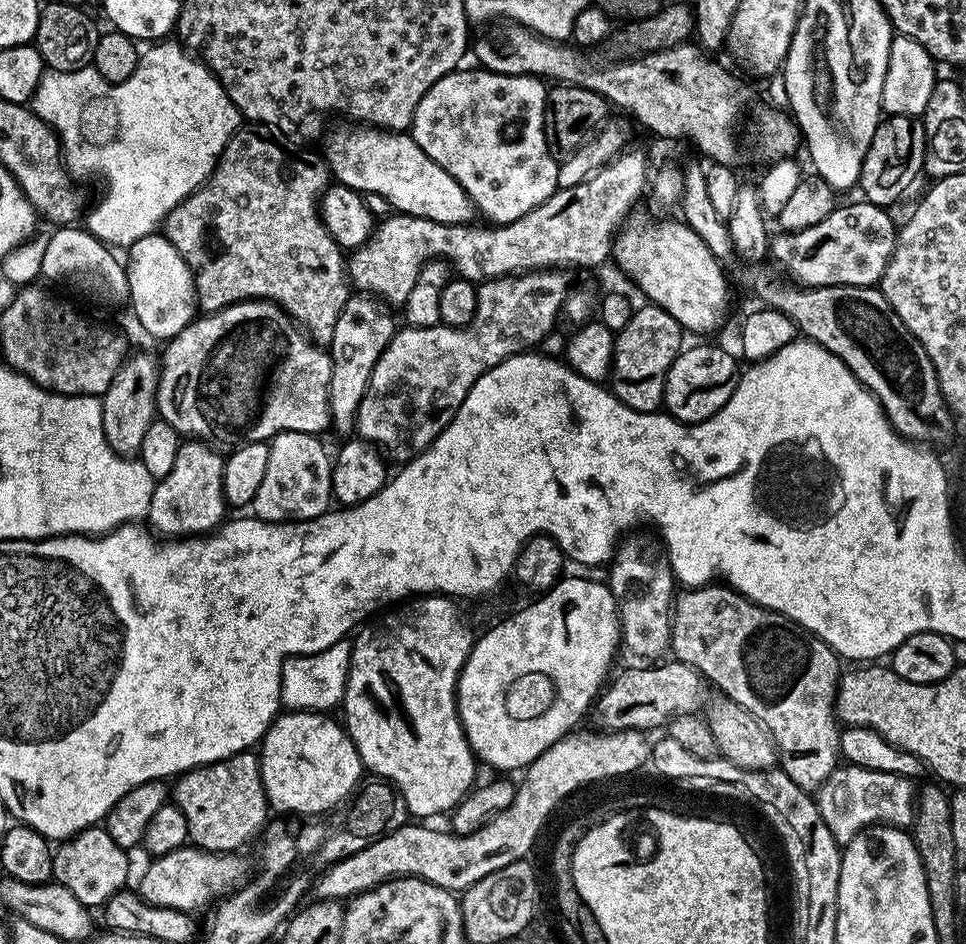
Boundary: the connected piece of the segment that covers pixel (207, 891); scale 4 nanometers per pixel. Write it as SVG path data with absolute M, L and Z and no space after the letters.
M185 846L170 850L170 854L162 854L151 861L153 864L144 872L138 891L151 904L176 908L179 912L196 914L199 908L215 905L221 898L233 893L249 879L248 864L240 854L231 852L206 852L203 848Z

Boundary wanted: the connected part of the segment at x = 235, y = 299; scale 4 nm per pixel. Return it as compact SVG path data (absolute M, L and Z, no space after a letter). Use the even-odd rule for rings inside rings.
M249 123L236 129L236 133L230 138L230 142L220 155L220 161L216 163L216 169L208 175L207 180L196 191L191 192L181 204L174 206L170 214L164 220L162 233L178 253L185 259L193 274L193 282L196 284L196 303L201 313L217 312L223 308L229 308L231 304L237 304L243 300L268 300L284 309L293 321L301 329L306 330L307 335L321 346L331 345L334 338L334 326L338 326L338 314L342 314L342 306L346 306L350 295L350 281L346 271L346 256L336 239L326 230L324 221L320 219L320 198L324 195L324 189L330 183L328 162L319 151L311 152L300 144L295 144L289 133L281 132L266 124Z

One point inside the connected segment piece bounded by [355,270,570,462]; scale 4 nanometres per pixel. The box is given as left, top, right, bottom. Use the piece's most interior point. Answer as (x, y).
(424, 374)

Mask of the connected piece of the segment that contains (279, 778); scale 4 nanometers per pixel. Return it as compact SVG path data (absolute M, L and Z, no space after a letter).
M284 710L266 730L264 739L258 745L260 777L269 805L275 811L277 808L280 812L293 812L296 816L304 816L303 818L316 818L344 803L361 783L362 765L356 743L348 735L345 725L330 717L323 712Z

